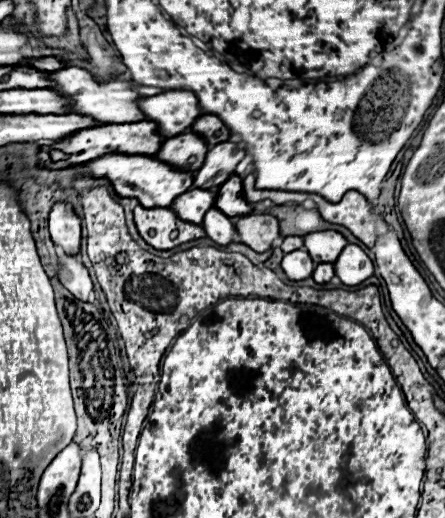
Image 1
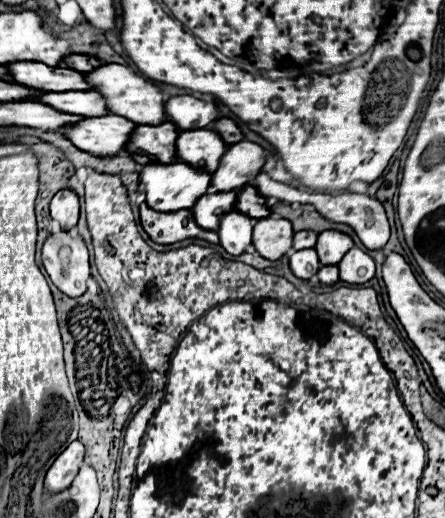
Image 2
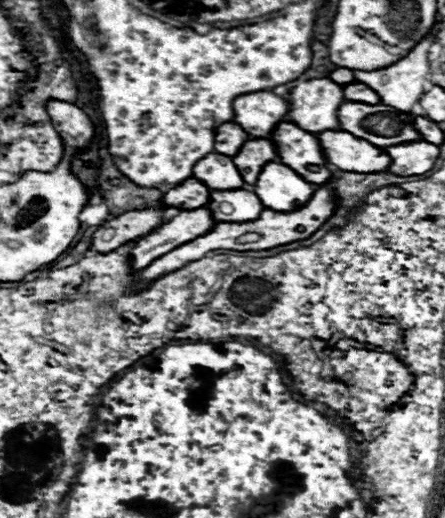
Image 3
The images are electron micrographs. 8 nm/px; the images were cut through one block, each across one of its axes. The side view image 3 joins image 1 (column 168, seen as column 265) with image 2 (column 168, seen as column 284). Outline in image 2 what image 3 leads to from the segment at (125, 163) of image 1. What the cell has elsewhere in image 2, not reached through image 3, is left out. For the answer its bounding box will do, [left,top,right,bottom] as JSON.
[140,162,212,212]

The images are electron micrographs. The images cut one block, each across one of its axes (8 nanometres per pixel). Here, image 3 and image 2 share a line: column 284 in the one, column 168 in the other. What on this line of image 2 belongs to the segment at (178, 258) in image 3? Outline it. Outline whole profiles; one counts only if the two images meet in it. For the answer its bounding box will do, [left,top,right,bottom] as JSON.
[140,204,220,244]

